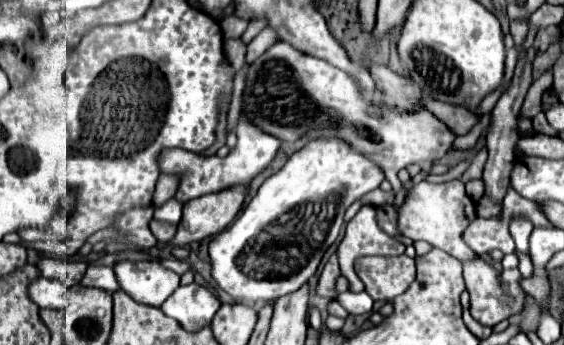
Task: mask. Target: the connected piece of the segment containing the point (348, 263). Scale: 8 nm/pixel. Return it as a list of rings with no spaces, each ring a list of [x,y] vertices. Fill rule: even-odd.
[[[363,206],[355,218],[347,224],[345,236],[337,248],[337,258],[341,266],[341,274],[349,280],[353,292],[363,290],[363,282],[355,274],[355,260],[361,256],[383,254],[383,256],[397,256],[405,252],[405,244],[395,240],[393,236],[385,234],[377,224],[377,208]]]

